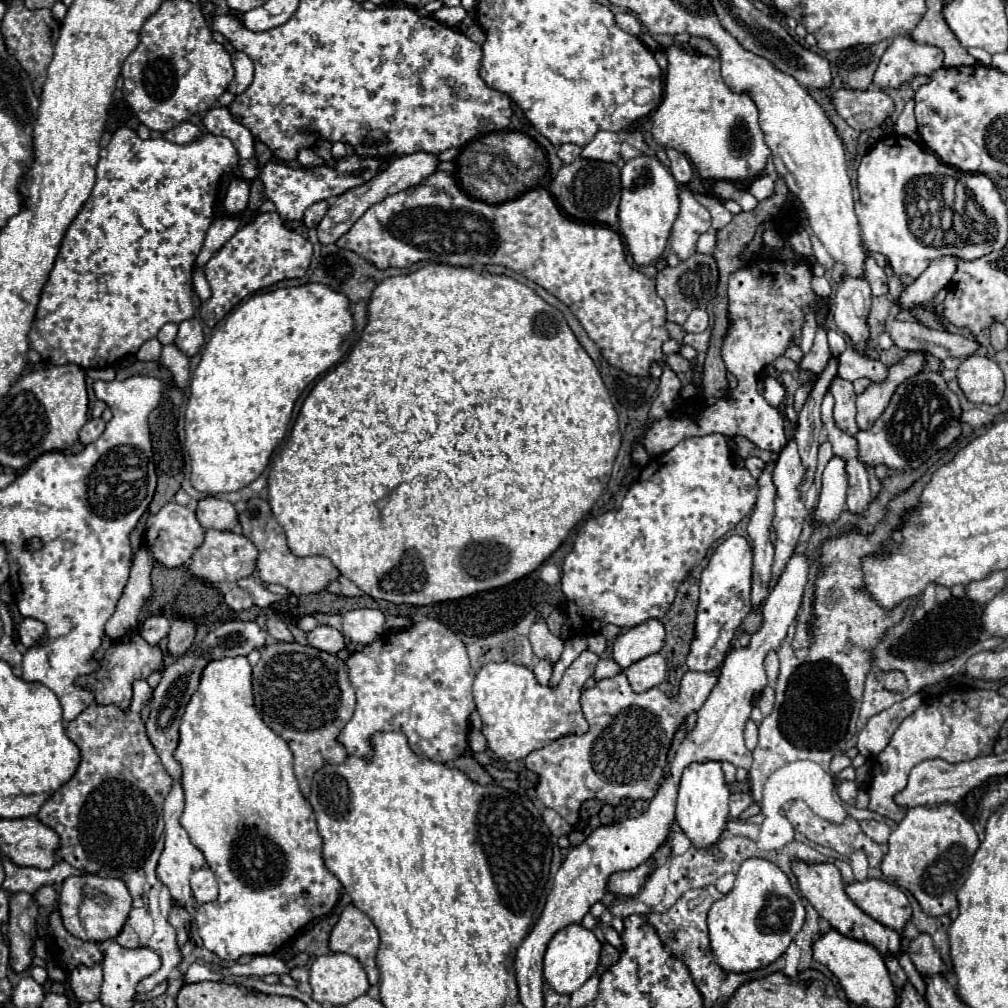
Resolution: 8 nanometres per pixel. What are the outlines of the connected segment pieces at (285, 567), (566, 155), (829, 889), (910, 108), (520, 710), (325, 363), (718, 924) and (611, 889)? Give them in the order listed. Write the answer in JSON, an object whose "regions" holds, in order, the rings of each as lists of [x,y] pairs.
{"regions":[[[[252,496],[246,502],[246,510],[242,510],[238,514],[238,524],[242,528],[242,534],[252,540],[252,544],[258,548],[260,556],[256,560],[256,568],[260,574],[260,580],[266,584],[280,584],[284,586],[288,592],[302,596],[302,594],[316,594],[326,590],[328,582],[338,578],[338,570],[334,568],[334,564],[324,558],[324,556],[306,556],[306,558],[298,558],[290,552],[288,544],[286,544],[286,536],[282,526],[278,524],[276,516],[270,510],[268,500],[260,498],[260,496]]],[[[562,144],[562,146],[558,148],[558,156],[562,158],[564,164],[574,162],[574,160],[580,156],[580,152],[582,152],[582,148],[576,146],[576,144]]],[[[792,860],[792,874],[798,880],[798,888],[802,892],[802,896],[814,906],[814,910],[826,918],[830,922],[830,926],[834,930],[838,930],[840,934],[848,936],[848,938],[856,938],[856,940],[864,940],[870,942],[872,946],[878,948],[880,954],[886,952],[900,952],[900,934],[892,928],[882,926],[880,922],[876,922],[874,918],[870,918],[866,912],[862,912],[846,894],[846,886],[844,880],[840,876],[840,870],[830,864],[830,862],[820,862],[820,864],[808,864],[804,860]]],[[[914,100],[908,101],[900,114],[900,118],[898,118],[898,122],[896,122],[896,132],[900,136],[912,136],[917,131],[917,122],[914,120],[914,107]]],[[[584,650],[564,672],[562,682],[556,688],[540,686],[534,672],[526,666],[512,662],[490,662],[486,664],[474,680],[474,704],[482,718],[482,734],[486,736],[488,748],[502,762],[514,762],[526,758],[532,750],[538,750],[568,734],[586,734],[588,722],[582,714],[578,702],[584,682],[594,674],[596,662],[600,658]]],[[[304,284],[304,286],[294,286],[294,288],[276,288],[272,292],[264,292],[264,294],[254,294],[248,300],[244,300],[240,306],[236,306],[228,316],[226,322],[212,334],[210,342],[206,344],[204,352],[202,352],[202,360],[198,364],[198,368],[192,374],[190,380],[190,400],[186,406],[186,448],[192,460],[192,484],[196,490],[204,492],[204,494],[220,494],[220,492],[234,492],[240,490],[244,486],[248,486],[250,482],[254,482],[268,466],[272,452],[276,450],[276,446],[282,442],[282,438],[286,436],[290,418],[292,418],[292,408],[298,400],[298,396],[324,372],[328,372],[350,348],[352,344],[352,334],[354,334],[354,318],[350,312],[350,300],[346,298],[346,294],[336,292],[324,284]]],[[[750,858],[738,874],[734,888],[708,912],[710,946],[714,960],[726,972],[752,972],[780,958],[804,924],[804,906],[786,874],[772,862]]],[[[654,856],[648,858],[644,864],[640,864],[638,868],[632,868],[632,870],[622,870],[622,872],[614,872],[610,878],[608,878],[608,884],[606,884],[606,894],[612,894],[612,896],[626,896],[626,898],[632,898],[640,892],[640,888],[644,886],[646,878],[650,876],[654,868]]]]}

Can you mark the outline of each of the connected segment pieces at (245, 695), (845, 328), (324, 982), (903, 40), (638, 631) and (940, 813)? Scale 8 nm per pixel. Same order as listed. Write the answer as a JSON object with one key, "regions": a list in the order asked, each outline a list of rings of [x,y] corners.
{"regions":[[[[246,656],[212,660],[202,670],[198,690],[186,704],[180,720],[180,740],[174,750],[174,758],[182,766],[186,798],[180,822],[202,850],[220,886],[218,900],[198,906],[196,926],[204,946],[226,962],[236,962],[244,954],[274,954],[302,926],[328,914],[342,888],[338,878],[324,866],[322,836],[316,828],[314,810],[302,796],[292,772],[292,750],[258,716],[252,698],[252,668]]],[[[844,276],[844,280],[840,282],[838,286],[838,292],[836,292],[836,298],[834,298],[834,320],[836,320],[836,326],[852,340],[852,348],[862,354],[864,348],[866,348],[866,342],[868,342],[868,336],[870,336],[870,328],[868,328],[868,312],[870,312],[870,286],[864,278],[850,278],[850,276]]],[[[348,954],[318,956],[310,966],[312,998],[320,1004],[344,1006],[370,988],[362,964]]],[[[898,36],[884,52],[872,84],[876,88],[898,88],[916,74],[930,76],[942,68],[944,54],[936,46],[918,44],[908,36]]],[[[648,620],[634,628],[628,628],[614,642],[614,660],[622,668],[628,668],[642,658],[660,652],[664,638],[666,632],[660,620]]],[[[940,804],[936,808],[912,808],[906,812],[904,820],[896,824],[896,828],[890,834],[888,854],[882,860],[882,874],[898,888],[908,890],[928,916],[944,916],[950,914],[954,908],[958,908],[956,894],[968,878],[970,862],[978,846],[980,840],[974,826],[952,804]]]]}

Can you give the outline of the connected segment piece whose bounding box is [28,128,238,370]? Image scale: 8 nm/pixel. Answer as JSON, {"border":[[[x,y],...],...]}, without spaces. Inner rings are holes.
{"border":[[[118,128],[110,140],[110,144],[106,148],[100,150],[100,162],[96,164],[96,184],[94,190],[90,194],[90,198],[84,202],[82,210],[78,212],[78,216],[72,220],[72,224],[68,226],[56,262],[50,270],[48,282],[42,288],[40,294],[40,304],[36,310],[36,320],[34,326],[30,330],[30,348],[40,352],[40,356],[48,362],[48,364],[78,364],[80,368],[88,370],[88,368],[100,368],[100,366],[112,366],[116,360],[128,356],[128,354],[136,354],[138,348],[154,338],[158,334],[158,330],[168,324],[180,324],[188,318],[194,316],[194,304],[192,304],[192,268],[194,268],[194,260],[204,244],[206,238],[206,230],[210,228],[210,224],[214,222],[214,200],[216,200],[216,190],[218,190],[218,182],[222,174],[228,174],[230,170],[234,170],[238,166],[238,152],[234,148],[234,144],[224,138],[224,136],[214,136],[214,134],[202,134],[202,138],[190,142],[190,144],[174,144],[168,142],[166,138],[150,138],[150,140],[142,140],[138,138],[138,134],[132,128]]]}

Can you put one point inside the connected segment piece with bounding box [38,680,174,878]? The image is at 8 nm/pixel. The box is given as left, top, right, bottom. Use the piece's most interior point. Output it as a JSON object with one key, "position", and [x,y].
{"position":[108,816]}

